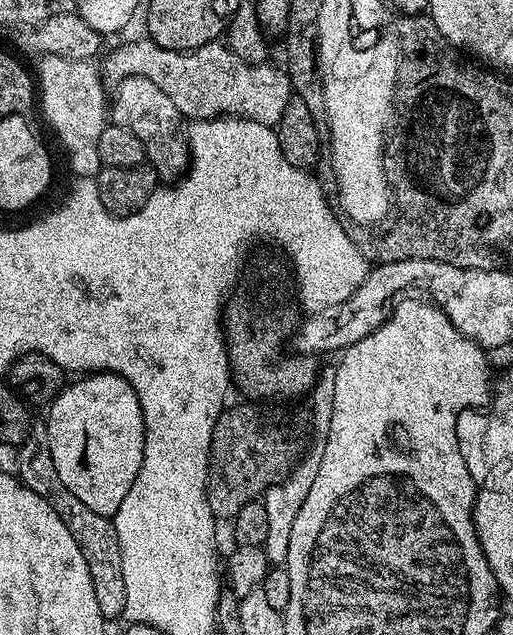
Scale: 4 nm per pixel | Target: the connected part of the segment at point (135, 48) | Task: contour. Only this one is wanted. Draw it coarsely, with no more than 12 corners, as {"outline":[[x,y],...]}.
{"outline":[[142,39],[109,57],[149,79],[182,118],[275,127],[288,72],[220,40],[186,53]]}

